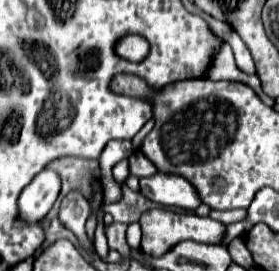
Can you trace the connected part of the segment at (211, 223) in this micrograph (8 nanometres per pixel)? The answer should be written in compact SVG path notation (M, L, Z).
M151 209L147 213L141 215L139 219L141 229L143 229L143 239L141 239L141 247L143 251L151 253L151 255L163 255L165 251L169 251L173 245L177 245L179 241L199 241L199 243L219 243L225 225L221 225L219 221L211 219L211 217L199 217L195 213L173 213L167 209Z

